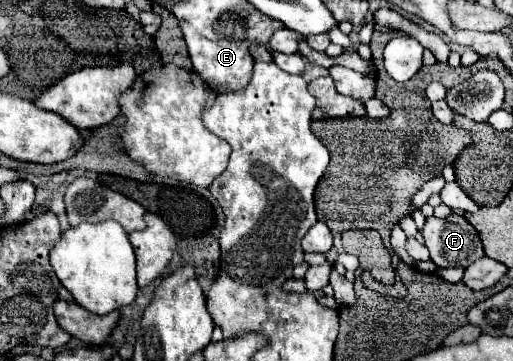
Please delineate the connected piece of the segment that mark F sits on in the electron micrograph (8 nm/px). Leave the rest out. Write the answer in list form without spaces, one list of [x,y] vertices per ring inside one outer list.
[[[450,214],[444,220],[426,218],[422,236],[430,250],[430,258],[438,268],[466,268],[484,256],[484,248],[474,226],[458,214]]]

